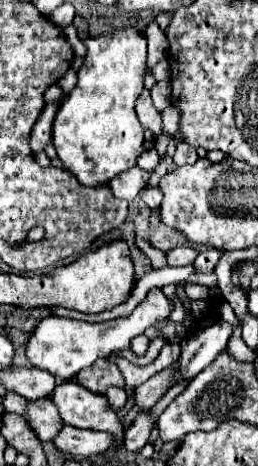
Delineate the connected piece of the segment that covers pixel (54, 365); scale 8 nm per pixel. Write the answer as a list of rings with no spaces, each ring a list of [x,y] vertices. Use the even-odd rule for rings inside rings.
[[[153,289],[153,291],[149,291],[147,299],[141,301],[137,305],[137,309],[125,319],[115,319],[115,321],[109,321],[109,323],[91,325],[91,323],[85,323],[85,321],[77,321],[77,319],[49,315],[49,317],[37,321],[37,325],[35,325],[35,329],[29,337],[29,343],[27,343],[27,349],[25,349],[27,361],[31,363],[31,367],[45,369],[45,371],[53,373],[57,383],[69,381],[81,369],[91,367],[93,361],[105,359],[113,351],[129,349],[129,343],[131,343],[133,337],[141,335],[155,321],[167,319],[171,309],[173,309],[173,303],[161,293],[161,289]]]

